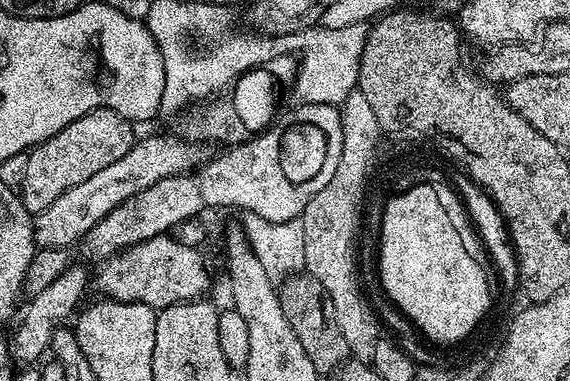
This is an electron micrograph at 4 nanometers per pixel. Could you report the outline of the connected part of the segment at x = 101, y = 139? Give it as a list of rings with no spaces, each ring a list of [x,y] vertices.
[[[98,107],[85,117],[77,117],[61,133],[53,133],[43,143],[37,143],[29,152],[29,165],[25,172],[25,181],[21,188],[21,196],[25,209],[38,213],[49,209],[65,189],[73,189],[73,185],[81,185],[93,173],[113,165],[137,142],[136,128],[130,119],[121,117],[121,113],[113,113],[113,109]]]

